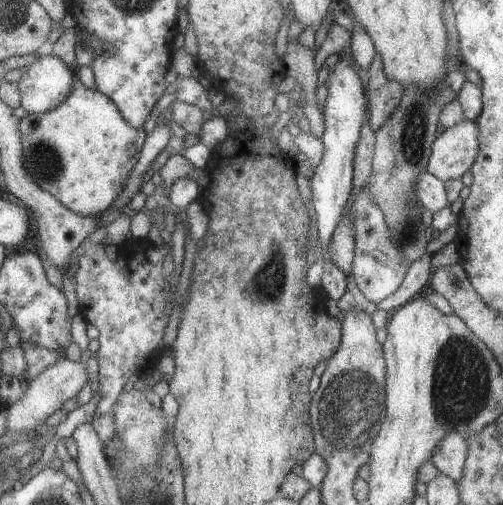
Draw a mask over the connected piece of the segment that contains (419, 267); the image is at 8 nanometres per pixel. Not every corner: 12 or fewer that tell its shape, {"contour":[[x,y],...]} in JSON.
{"contour":[[432,253],[411,262],[398,288],[377,302],[389,314],[426,284]]}

